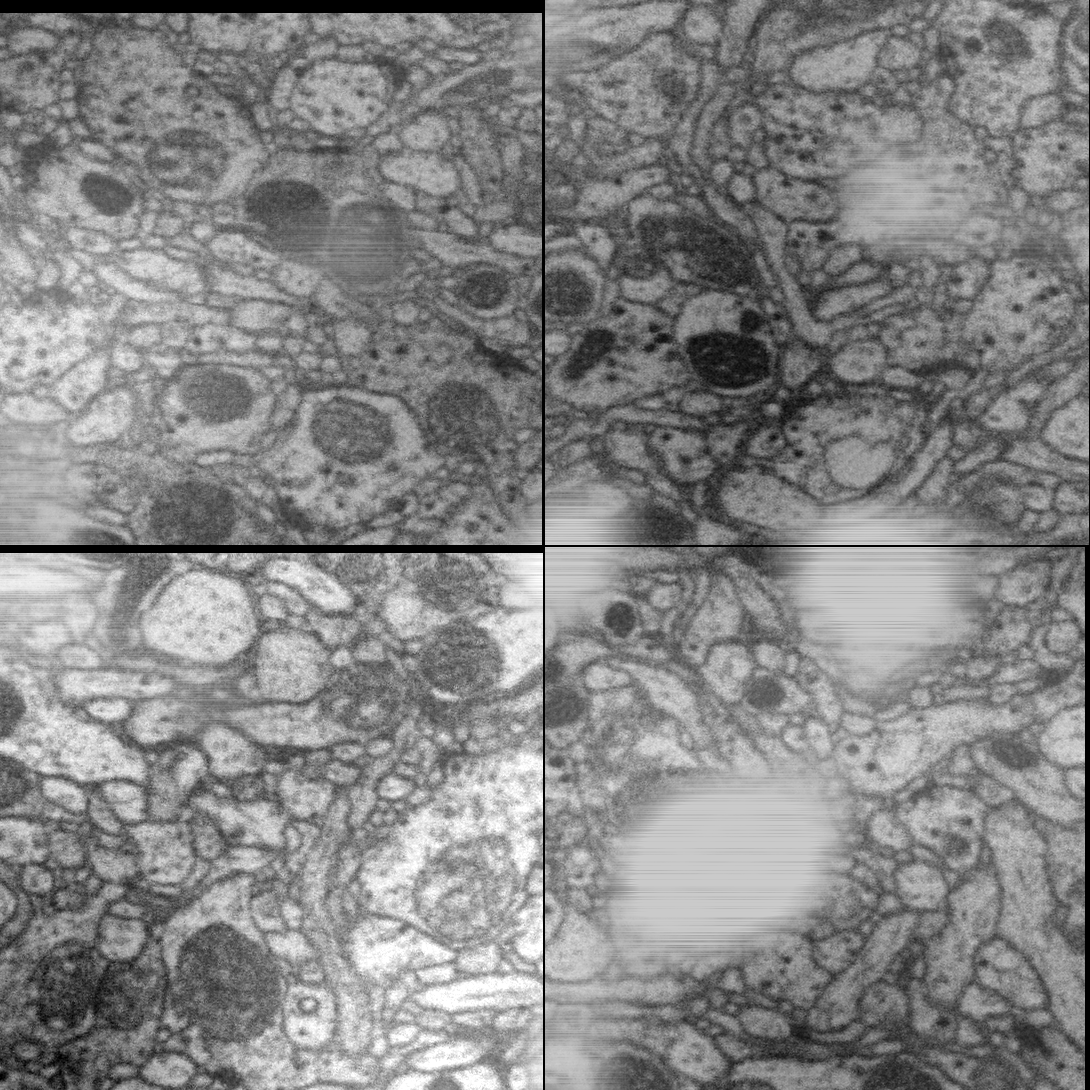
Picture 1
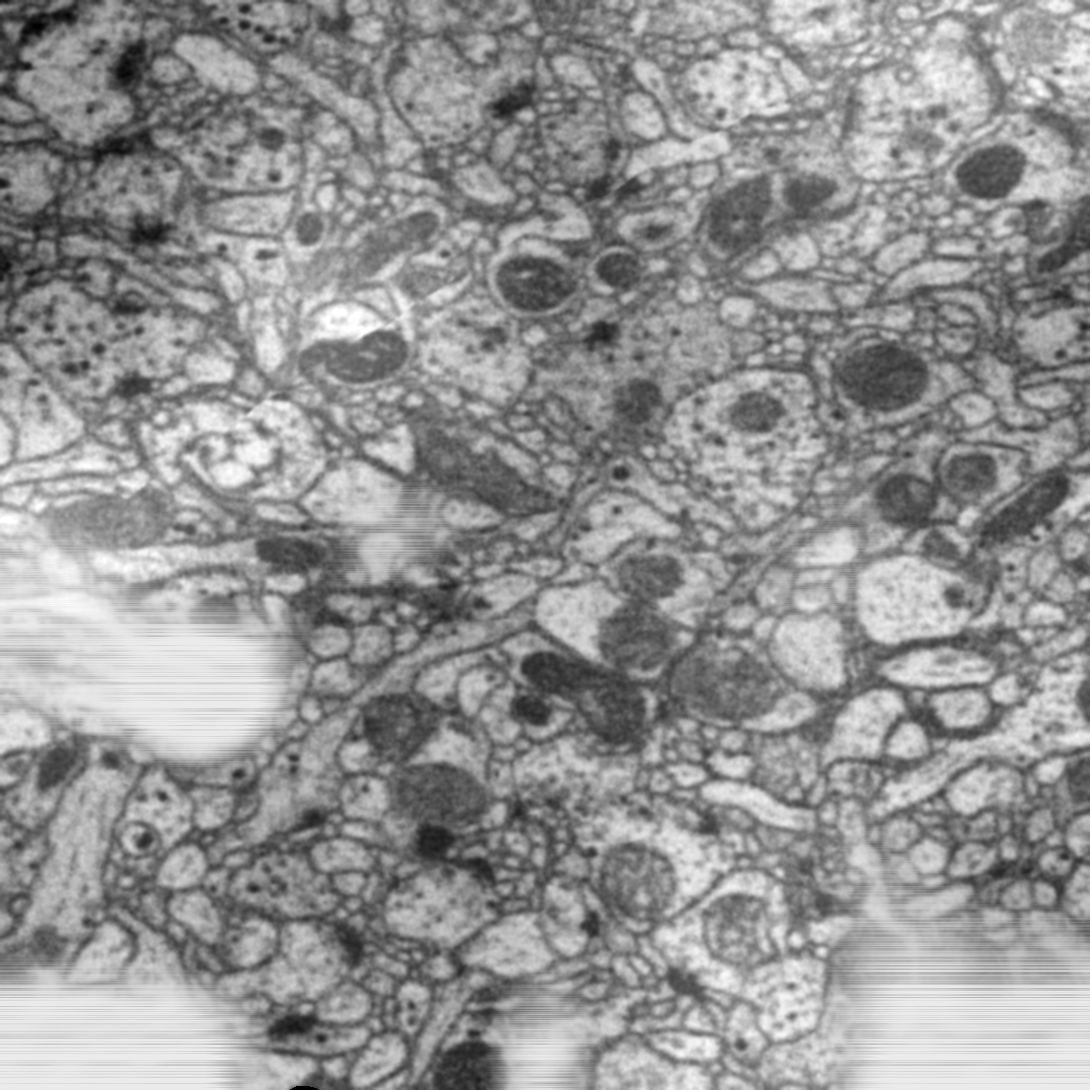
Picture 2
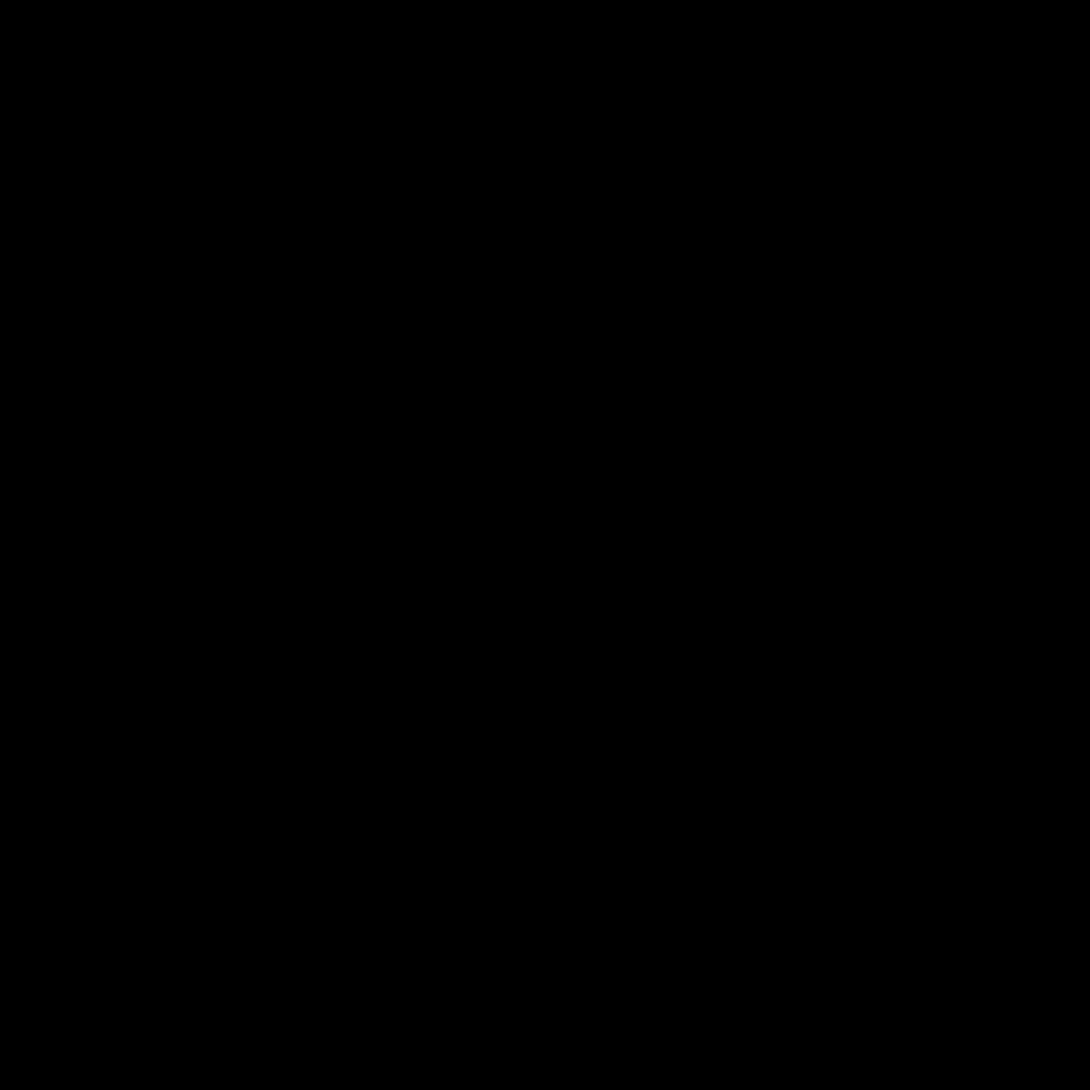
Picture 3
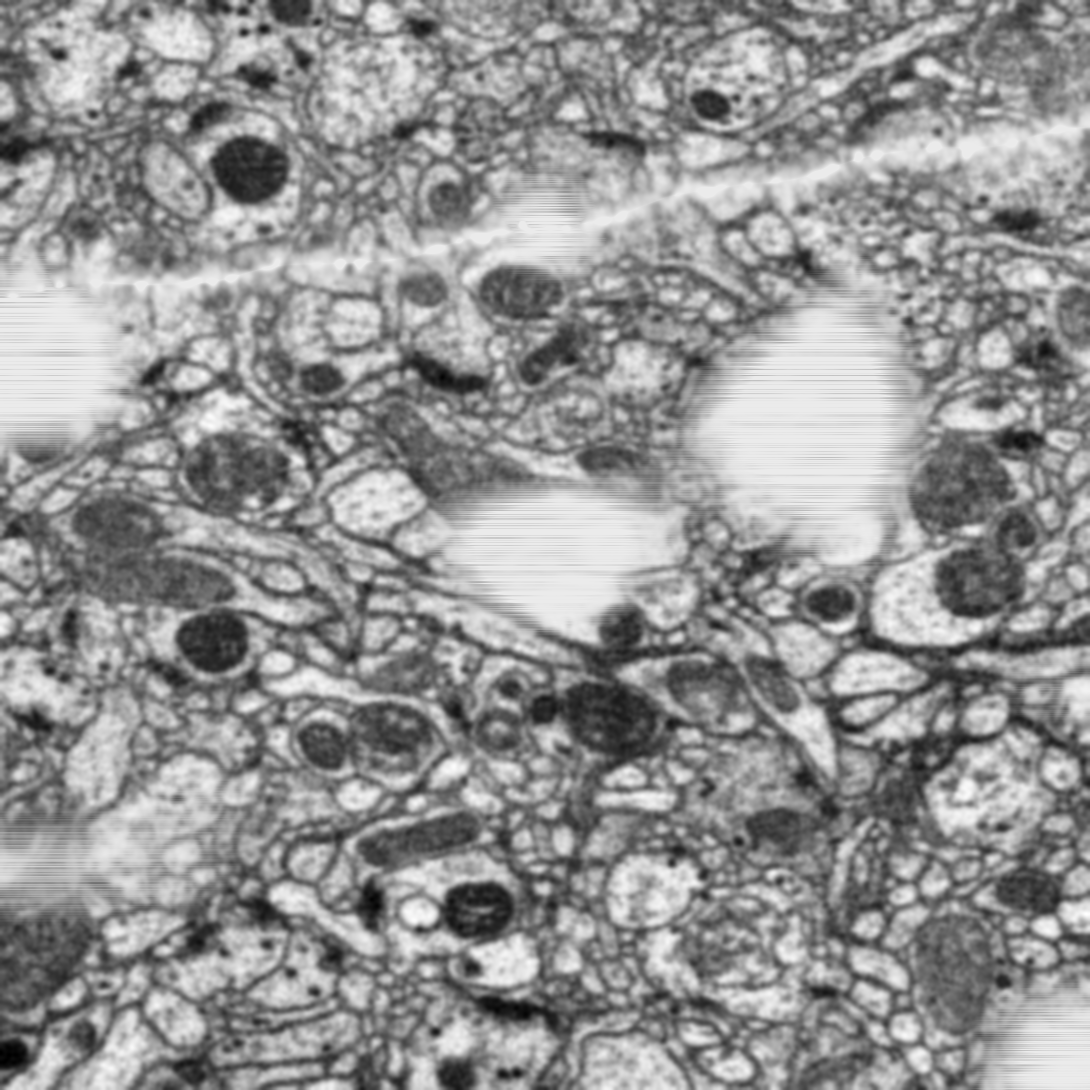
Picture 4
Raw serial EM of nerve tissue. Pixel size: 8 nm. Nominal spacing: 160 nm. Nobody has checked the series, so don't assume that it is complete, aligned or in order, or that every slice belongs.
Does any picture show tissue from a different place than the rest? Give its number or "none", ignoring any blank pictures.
none

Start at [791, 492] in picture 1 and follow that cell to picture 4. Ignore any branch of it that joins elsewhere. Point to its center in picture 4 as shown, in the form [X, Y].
[370, 506]

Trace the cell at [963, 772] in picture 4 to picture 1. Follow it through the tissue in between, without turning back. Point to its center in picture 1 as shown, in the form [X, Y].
[127, 799]

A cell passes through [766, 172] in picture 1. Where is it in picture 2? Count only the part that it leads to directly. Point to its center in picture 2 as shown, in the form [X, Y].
[269, 215]

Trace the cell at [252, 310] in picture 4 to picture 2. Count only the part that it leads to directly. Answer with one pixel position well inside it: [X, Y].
[232, 284]

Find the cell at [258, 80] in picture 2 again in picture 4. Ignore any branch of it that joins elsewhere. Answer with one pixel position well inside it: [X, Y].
[176, 34]

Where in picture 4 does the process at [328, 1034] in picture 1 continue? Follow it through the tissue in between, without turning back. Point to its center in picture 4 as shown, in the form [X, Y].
[742, 947]

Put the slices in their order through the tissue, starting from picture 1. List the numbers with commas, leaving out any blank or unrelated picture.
1, 2, 4

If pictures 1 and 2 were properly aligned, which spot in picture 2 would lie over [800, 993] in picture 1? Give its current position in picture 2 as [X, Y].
[297, 984]

